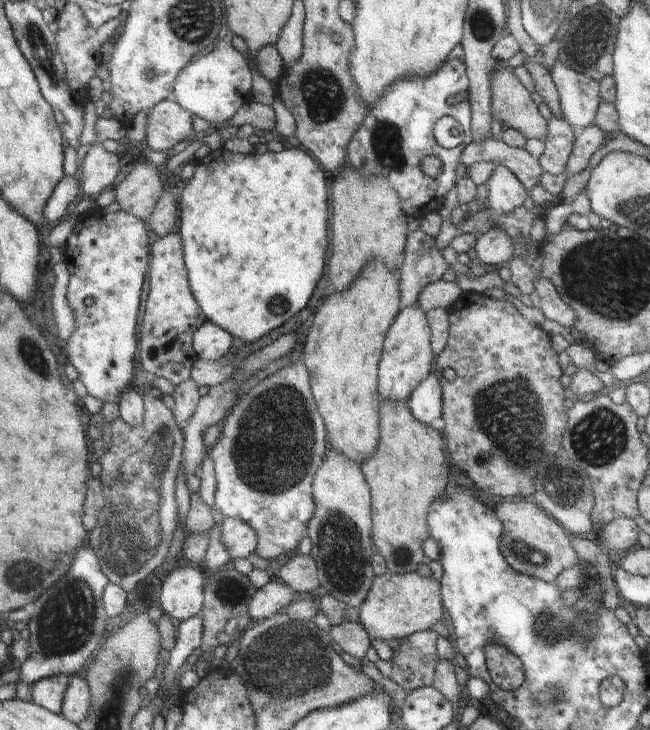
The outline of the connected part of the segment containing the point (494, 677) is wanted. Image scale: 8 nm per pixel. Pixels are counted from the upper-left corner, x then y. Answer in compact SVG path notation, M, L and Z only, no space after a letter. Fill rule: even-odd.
M502 643L486 648L487 668L493 684L504 691L514 692L525 679L522 661Z

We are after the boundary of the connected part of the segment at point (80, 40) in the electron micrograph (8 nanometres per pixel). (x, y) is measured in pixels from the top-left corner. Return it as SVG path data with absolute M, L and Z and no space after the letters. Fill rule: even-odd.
M66 3L63 12L57 15L55 21L58 24L58 31L55 33L57 51L65 68L64 80L74 100L80 104L81 108L84 108L91 101L88 93L88 82L96 76L96 68L102 62L100 48L106 40L110 42L110 36L114 37L114 34L118 34L116 30L118 30L118 26L122 26L122 22L118 22L118 19L112 19L102 26L92 26L83 9L76 3Z

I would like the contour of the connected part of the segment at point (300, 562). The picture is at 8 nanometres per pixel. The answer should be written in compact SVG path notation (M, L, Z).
M292 554L291 559L280 568L280 580L296 593L318 589L319 575L315 558L311 554Z

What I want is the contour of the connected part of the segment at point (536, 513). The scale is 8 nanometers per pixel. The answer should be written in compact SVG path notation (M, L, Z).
M536 499L510 500L492 509L503 521L502 553L516 572L554 583L567 568L581 564L586 554L576 552L576 536L550 516Z

